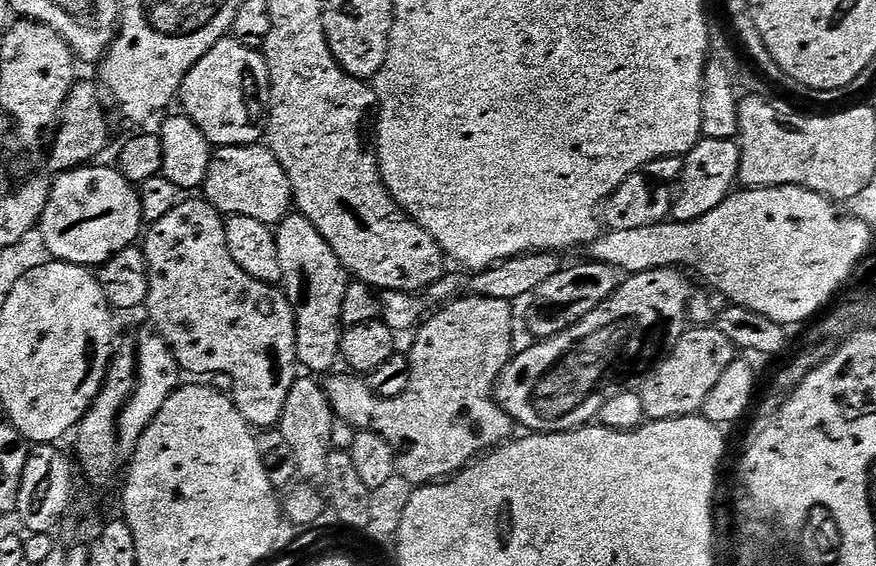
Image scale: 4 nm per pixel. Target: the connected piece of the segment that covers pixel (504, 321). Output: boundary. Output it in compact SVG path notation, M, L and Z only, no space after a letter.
M469 295L445 303L441 308L444 309L437 316L429 315L415 333L417 336L412 344L412 360L410 359L412 383L409 384L408 391L396 399L382 399L367 379L356 374L332 374L327 377L328 384L323 385L337 421L344 423L345 420L352 430L377 432L384 436L396 451L399 475L405 476L412 486L443 482L457 472L463 472L477 458L509 443L514 436L514 421L494 395L500 375L514 355L513 305L506 300L489 300L483 296Z

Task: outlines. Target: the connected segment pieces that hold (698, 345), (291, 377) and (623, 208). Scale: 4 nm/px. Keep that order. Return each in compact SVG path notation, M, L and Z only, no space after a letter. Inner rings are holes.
M689 327L671 351L643 377L644 388L641 387L639 393L645 417L653 421L697 415L710 398L710 392L718 386L718 380L737 358L737 347L719 327Z
M203 198L185 199L166 218L151 225L142 240L150 273L150 300L153 305L156 303L159 331L175 352L181 369L185 373L230 374L236 380L236 407L248 423L256 430L275 429L284 417L290 392L298 379L296 310L293 301L277 285L246 274L234 262L226 242L227 229L225 217Z
M679 156L658 158L639 168L612 195L602 208L602 220L611 231L638 230L638 226L663 224L673 215L678 185L683 178L684 161Z

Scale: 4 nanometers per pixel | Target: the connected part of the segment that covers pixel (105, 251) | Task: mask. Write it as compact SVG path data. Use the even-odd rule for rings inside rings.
M98 165L69 169L51 185L40 227L53 259L98 268L141 237L144 219L137 187L117 167Z

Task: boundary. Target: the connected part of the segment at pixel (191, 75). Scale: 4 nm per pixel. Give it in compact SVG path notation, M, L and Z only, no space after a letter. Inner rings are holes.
M234 36L224 37L218 41L188 72L186 78L183 80L183 86L180 87L179 99L180 103L182 102L184 106L183 111L185 112L185 115L191 117L195 124L198 125L209 144L215 147L228 147L230 145L250 145L261 143L267 135L267 123L271 105L271 76L269 74L268 62L263 53L254 49L251 45L241 43L241 41L237 40Z

